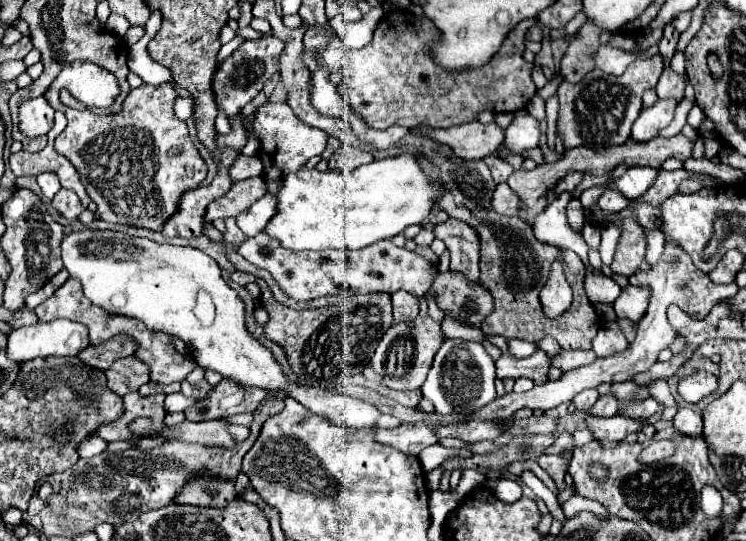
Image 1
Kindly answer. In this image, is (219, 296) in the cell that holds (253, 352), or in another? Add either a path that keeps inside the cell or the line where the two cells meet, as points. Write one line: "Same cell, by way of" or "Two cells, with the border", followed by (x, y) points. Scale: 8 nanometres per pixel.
Same cell, by way of (230, 324)

